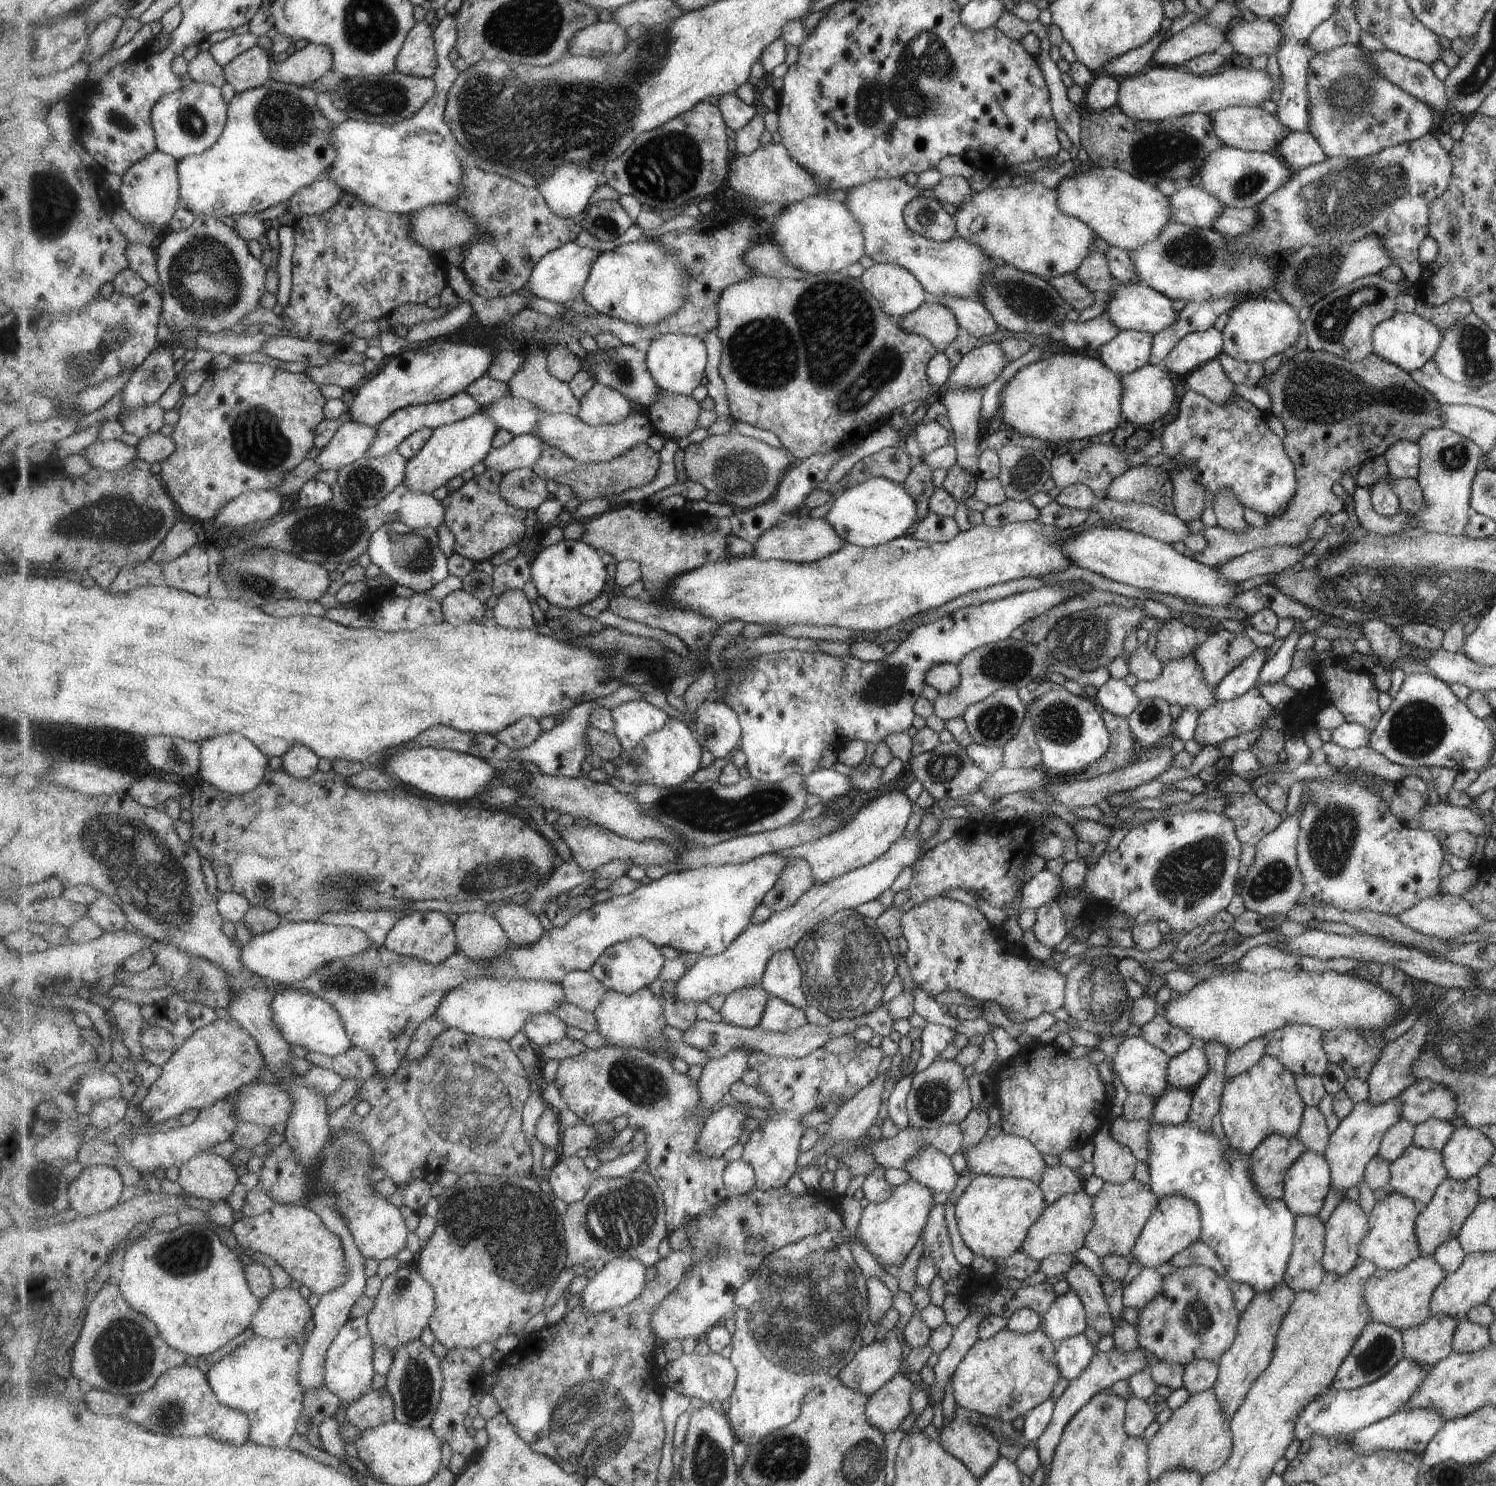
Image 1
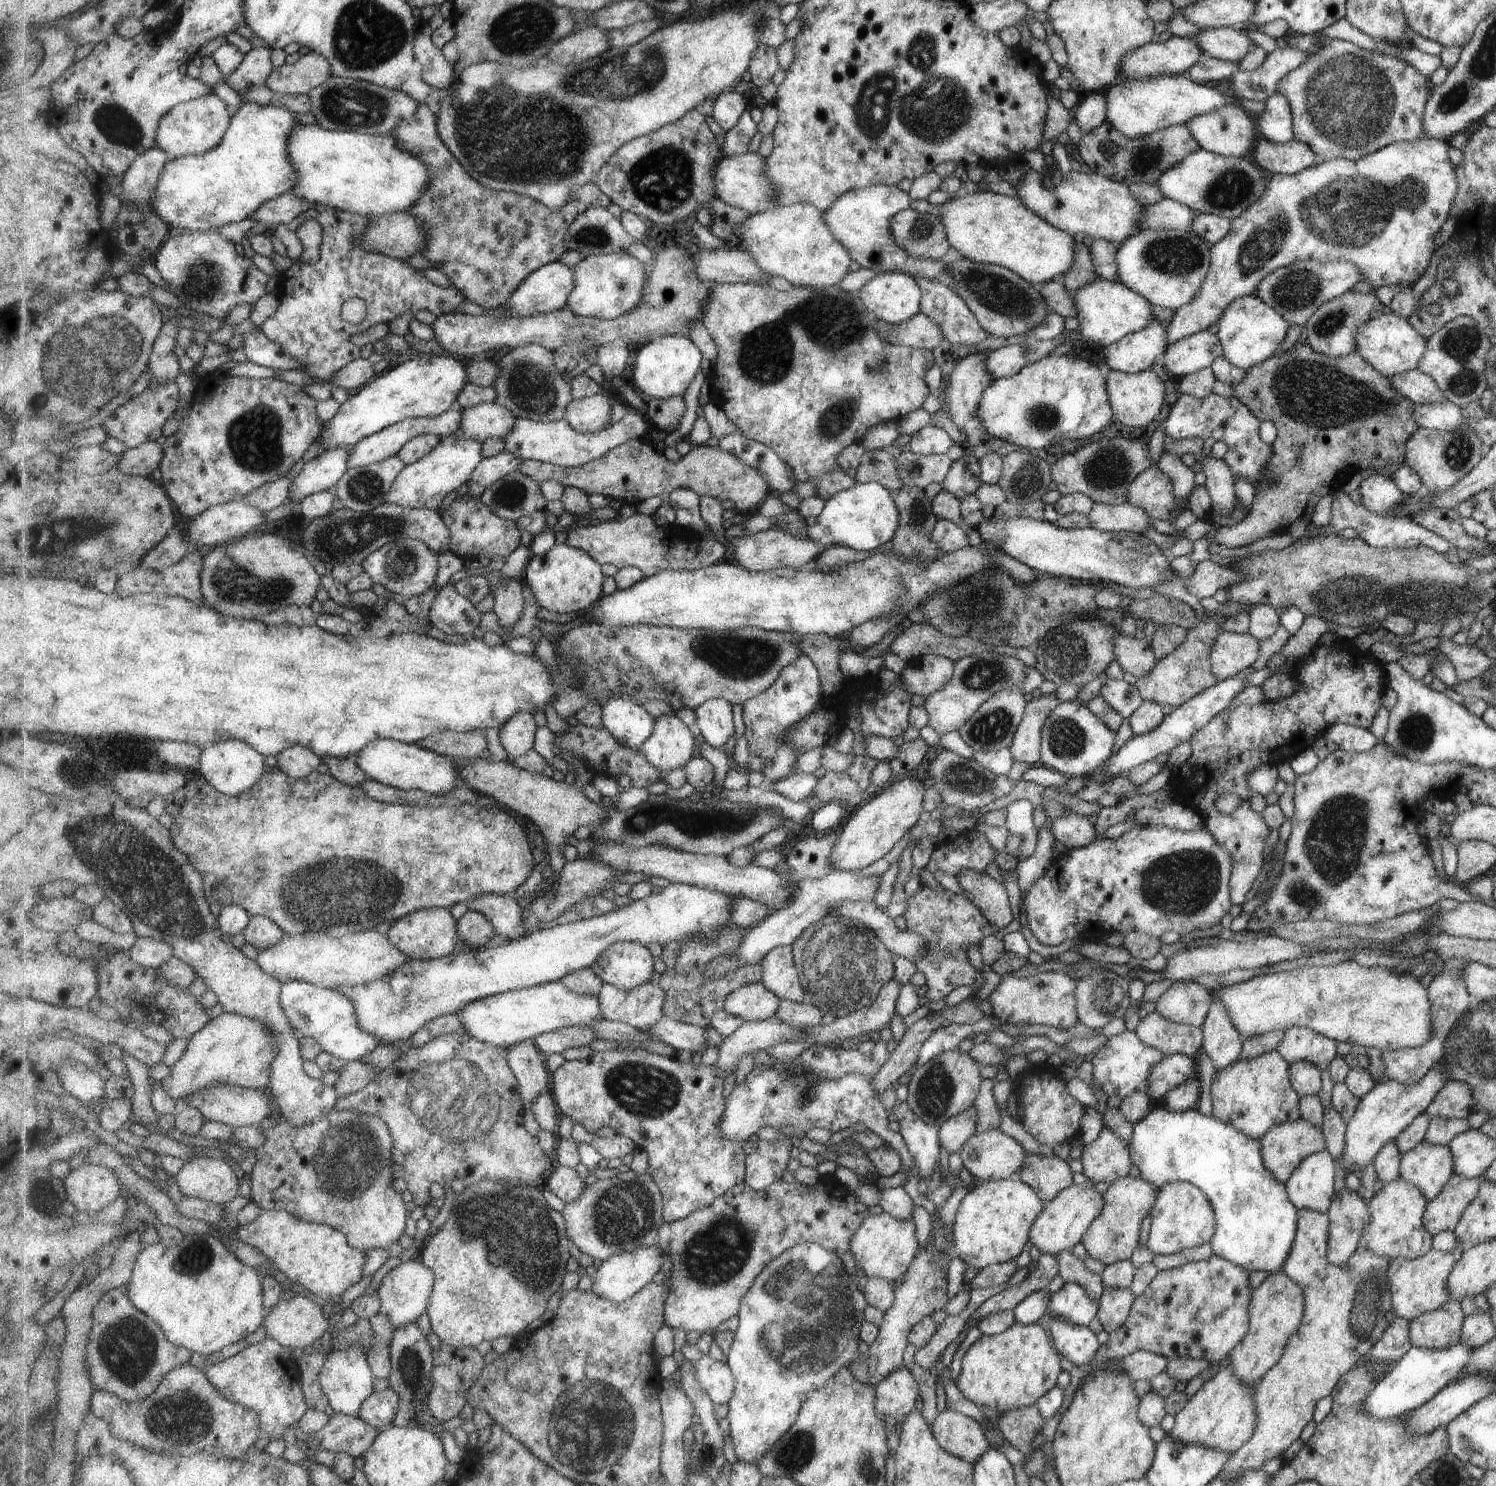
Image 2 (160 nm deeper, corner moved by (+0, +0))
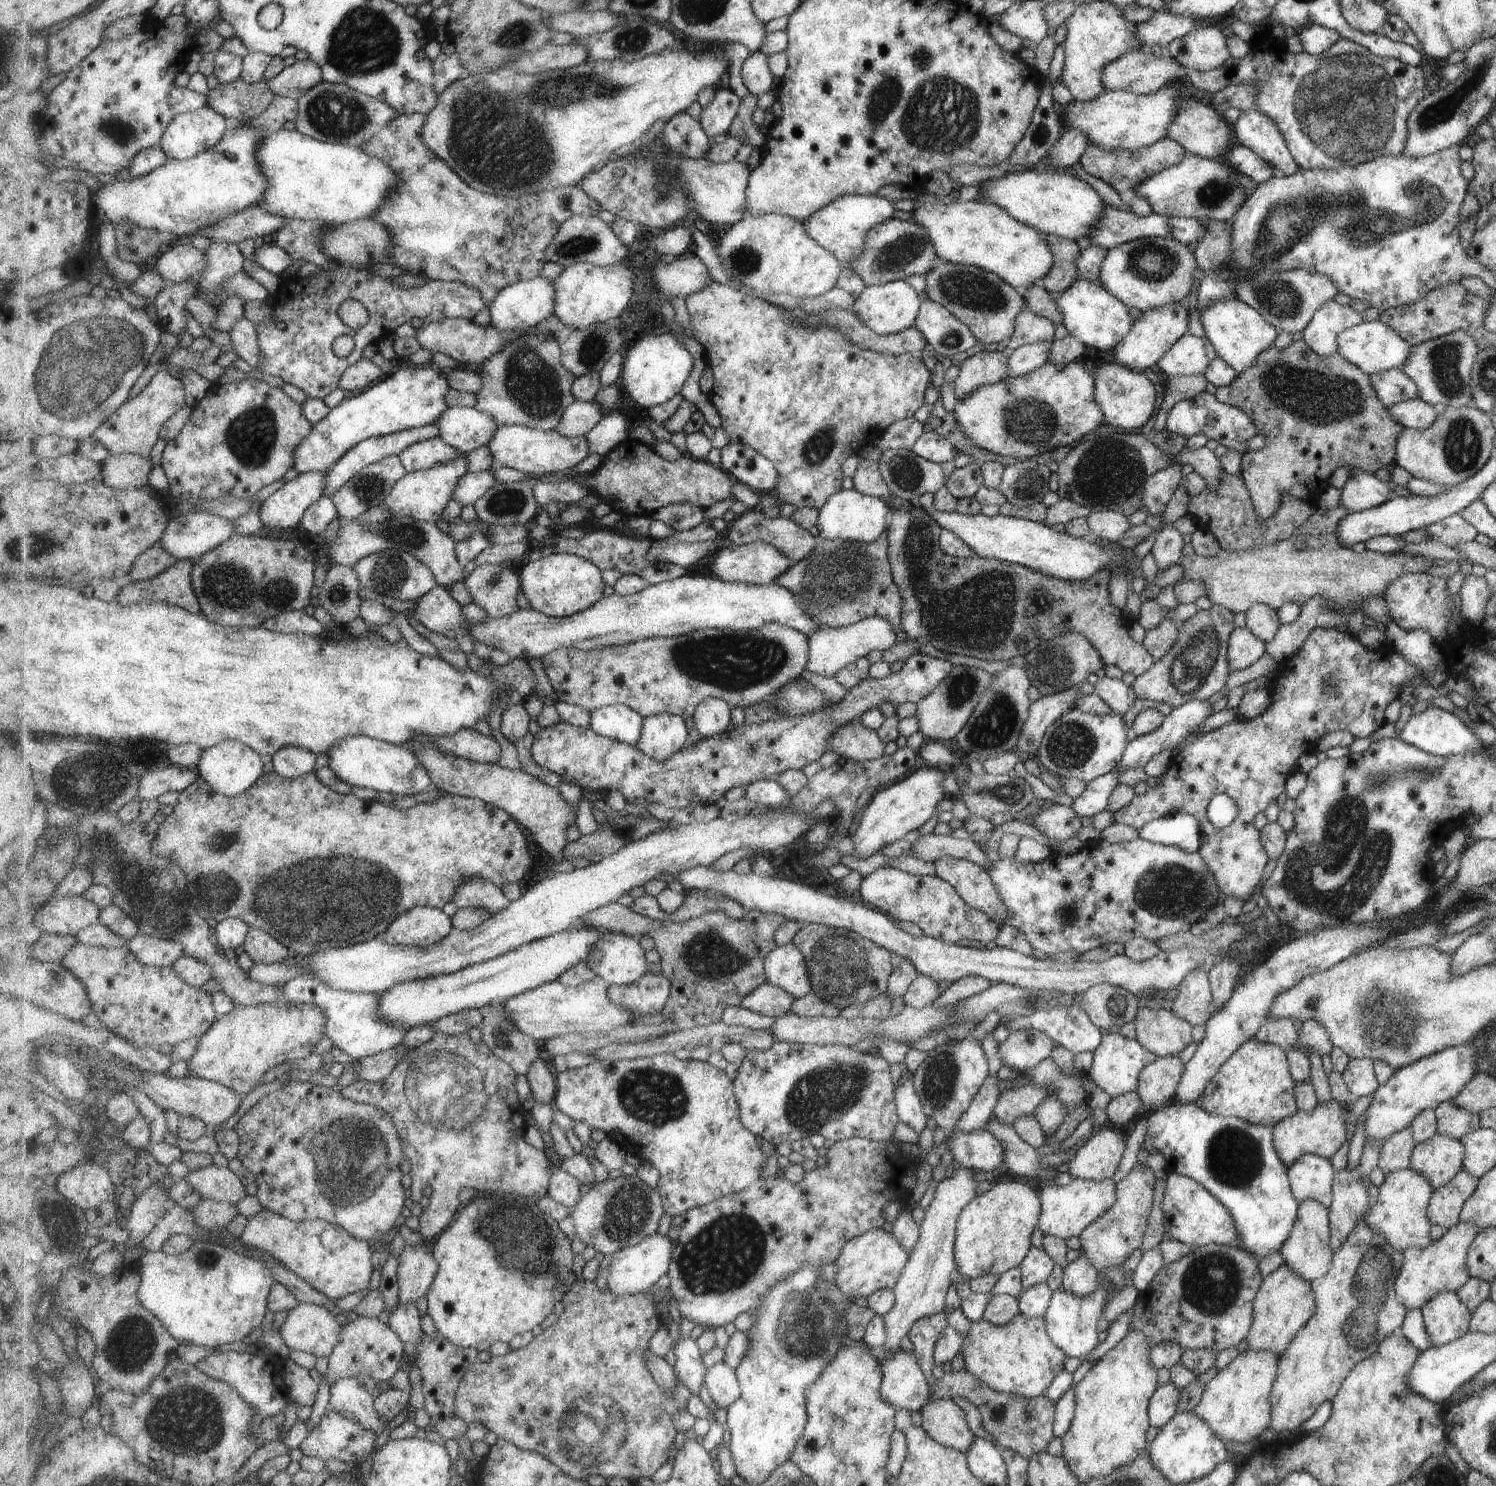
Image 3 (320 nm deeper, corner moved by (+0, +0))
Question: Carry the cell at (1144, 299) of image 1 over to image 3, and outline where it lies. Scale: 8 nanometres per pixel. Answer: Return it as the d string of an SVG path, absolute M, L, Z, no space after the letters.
M1075 278L1061 294L1056 295L1055 304L1062 314L1062 322L1073 338L1084 345L1097 348L1101 352L1111 350L1125 336L1133 320L1127 312L1128 308L1115 296L1107 292L1101 284L1092 283L1087 279Z

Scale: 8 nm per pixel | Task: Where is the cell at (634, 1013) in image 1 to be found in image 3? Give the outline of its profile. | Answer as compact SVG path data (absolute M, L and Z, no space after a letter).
M647 971L639 980L626 985L610 985L608 993L616 1005L623 1005L639 1016L662 1012L672 993L672 982L662 973Z

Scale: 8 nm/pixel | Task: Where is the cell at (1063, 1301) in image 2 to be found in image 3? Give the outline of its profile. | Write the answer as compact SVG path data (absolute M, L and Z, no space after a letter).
M1083 1253L1062 1269L1063 1276L1059 1288L1080 1297L1094 1291L1097 1271Z

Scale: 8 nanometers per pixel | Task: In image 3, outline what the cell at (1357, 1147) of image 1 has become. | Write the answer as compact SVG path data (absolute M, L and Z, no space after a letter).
M1476 1043L1445 1047L1442 1051L1397 1069L1385 1084L1373 1091L1373 1098L1365 1109L1365 1139L1383 1141L1409 1125L1418 1112L1434 1109L1443 1101L1451 1101L1477 1073L1475 1047Z

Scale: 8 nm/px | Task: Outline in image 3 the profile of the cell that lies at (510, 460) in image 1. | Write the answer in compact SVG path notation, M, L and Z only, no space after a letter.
M495 467L489 471L465 474L459 479L458 486L454 488L454 498L457 500L461 508L475 504L480 498L483 498L496 484L494 477Z

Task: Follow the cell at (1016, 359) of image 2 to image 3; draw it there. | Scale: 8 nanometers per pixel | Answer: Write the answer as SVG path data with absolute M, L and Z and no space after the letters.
M1053 340L1035 341L1015 348L1009 352L1005 374L1018 377L1047 362Z

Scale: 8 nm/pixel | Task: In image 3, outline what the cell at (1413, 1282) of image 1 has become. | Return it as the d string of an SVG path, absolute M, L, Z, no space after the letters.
M1458 1221L1426 1247L1418 1249L1411 1260L1404 1260L1402 1270L1395 1279L1395 1292L1409 1309L1420 1309L1429 1299L1440 1292L1456 1291L1469 1277L1466 1254L1479 1228L1473 1223Z

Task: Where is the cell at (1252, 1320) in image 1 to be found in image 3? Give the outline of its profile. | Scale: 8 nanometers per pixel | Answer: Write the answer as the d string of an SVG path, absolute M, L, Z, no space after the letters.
M1281 1263L1273 1272L1262 1278L1253 1300L1253 1322L1245 1336L1245 1350L1273 1351L1279 1356L1317 1310L1310 1281L1295 1273L1290 1265Z

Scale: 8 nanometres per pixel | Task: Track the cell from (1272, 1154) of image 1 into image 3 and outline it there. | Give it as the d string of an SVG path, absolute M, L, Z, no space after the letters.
M1329 1099L1327 1103L1318 1102L1309 1112L1296 1110L1275 1123L1272 1126L1274 1149L1282 1163L1289 1168L1306 1153L1330 1159L1345 1142L1345 1118L1351 1107Z

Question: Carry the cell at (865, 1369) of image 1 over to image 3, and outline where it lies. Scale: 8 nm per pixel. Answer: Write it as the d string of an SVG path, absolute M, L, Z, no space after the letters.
M959 1165L953 1167L953 1170L952 1176L948 1175L937 1183L932 1200L918 1225L918 1239L892 1288L894 1306L882 1316L886 1341L879 1351L875 1351L880 1360L899 1350L899 1339L909 1332L917 1320L943 1310L943 1296L949 1286L951 1270L956 1265L953 1264L953 1236L957 1234L957 1218L962 1208L976 1195L978 1183L973 1179L973 1169Z

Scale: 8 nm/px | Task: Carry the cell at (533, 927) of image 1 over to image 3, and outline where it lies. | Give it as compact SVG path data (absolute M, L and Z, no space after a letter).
M471 877L462 882L455 891L453 902L461 908L489 909L492 916L512 903L498 884L481 877Z

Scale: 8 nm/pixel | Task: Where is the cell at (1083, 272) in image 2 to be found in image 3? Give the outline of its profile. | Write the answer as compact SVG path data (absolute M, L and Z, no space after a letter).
M1038 233L1039 238L1047 244L1053 260L1050 270L1034 284L1046 289L1052 296L1056 296L1065 291L1077 278L1077 268L1074 260L1077 259L1083 243L1074 241L1071 238L1055 236L1055 234Z

